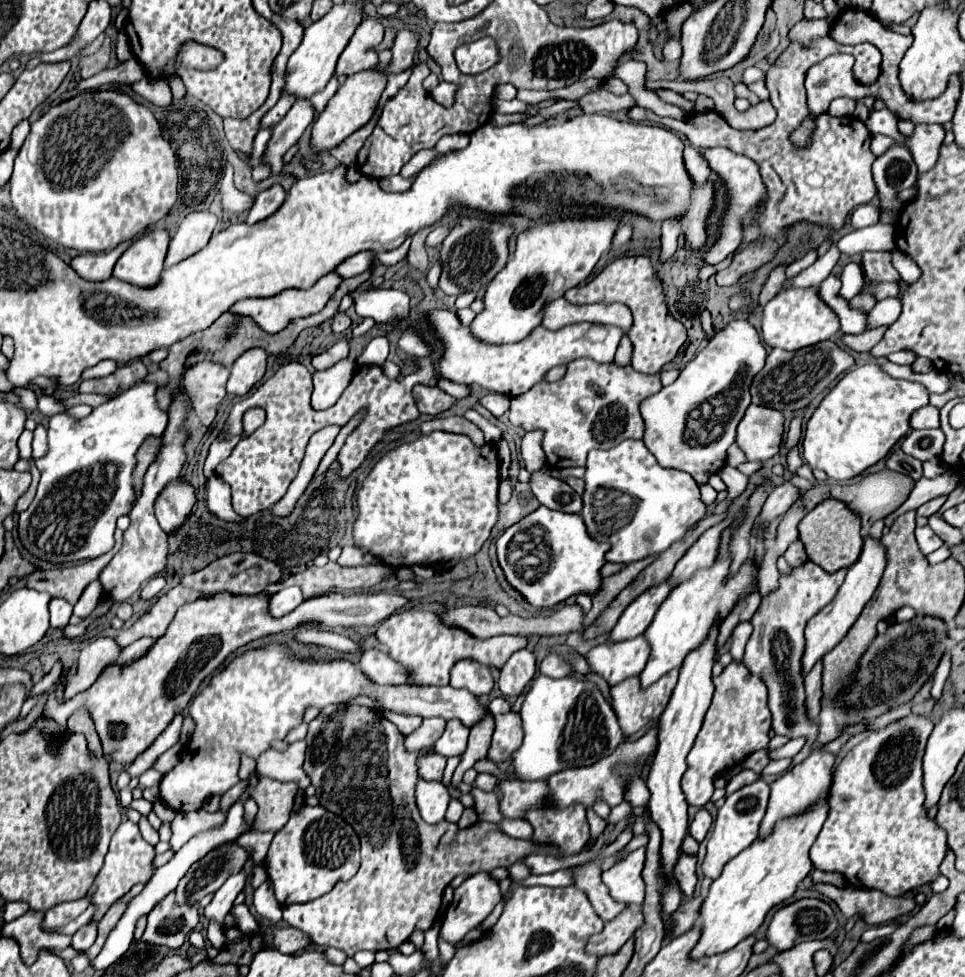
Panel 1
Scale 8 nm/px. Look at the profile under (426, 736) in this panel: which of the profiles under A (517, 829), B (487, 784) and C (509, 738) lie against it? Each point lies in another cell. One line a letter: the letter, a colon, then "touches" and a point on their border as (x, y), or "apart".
A: apart
B: apart
C: apart

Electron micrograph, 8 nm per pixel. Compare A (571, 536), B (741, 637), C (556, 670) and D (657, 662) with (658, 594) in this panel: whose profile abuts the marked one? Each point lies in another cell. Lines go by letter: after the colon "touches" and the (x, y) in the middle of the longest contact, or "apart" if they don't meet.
A: apart
B: apart
C: apart
D: touches (656, 611)

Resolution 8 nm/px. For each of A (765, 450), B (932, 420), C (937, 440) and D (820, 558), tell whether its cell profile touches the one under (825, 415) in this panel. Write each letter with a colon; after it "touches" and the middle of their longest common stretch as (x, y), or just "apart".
A: apart
B: touches (915, 411)
C: touches (904, 436)
D: apart

